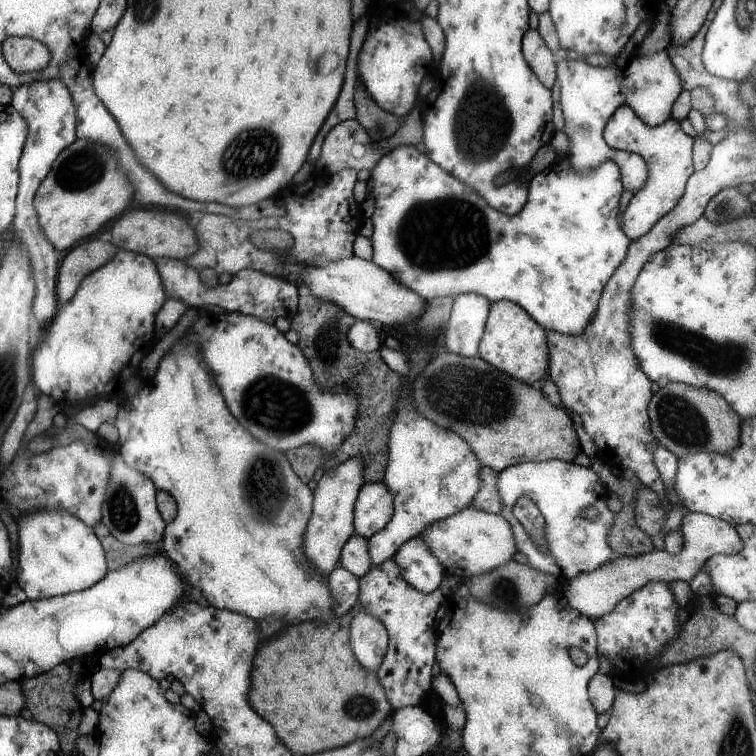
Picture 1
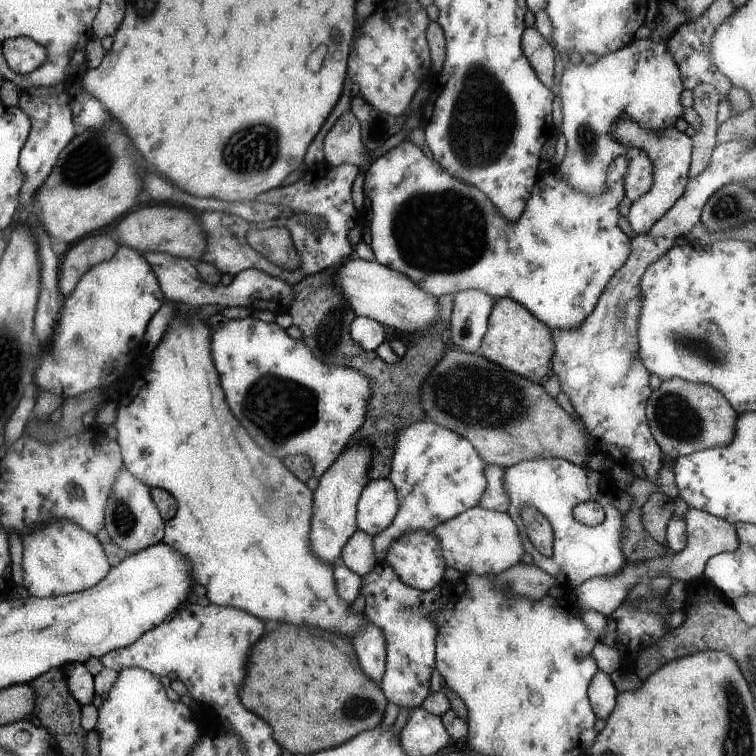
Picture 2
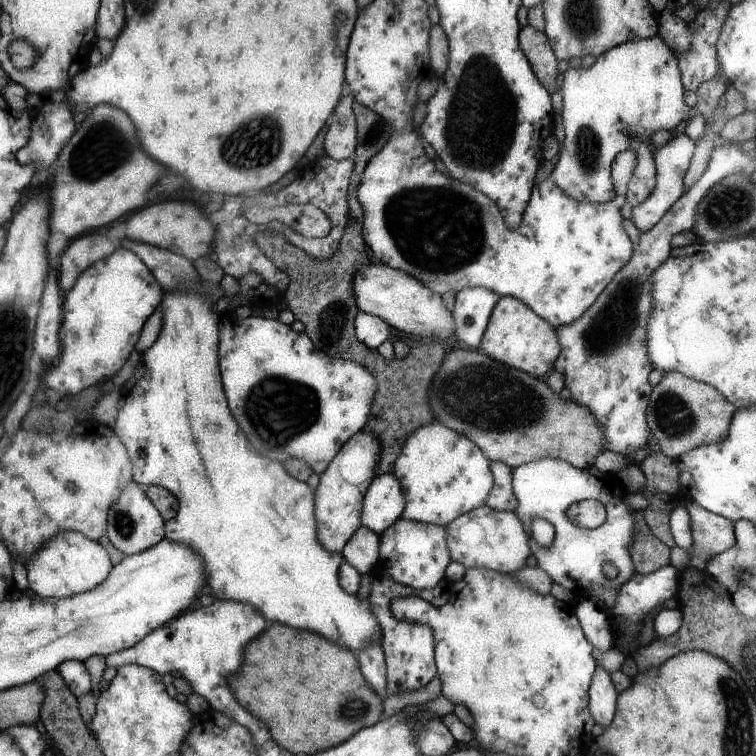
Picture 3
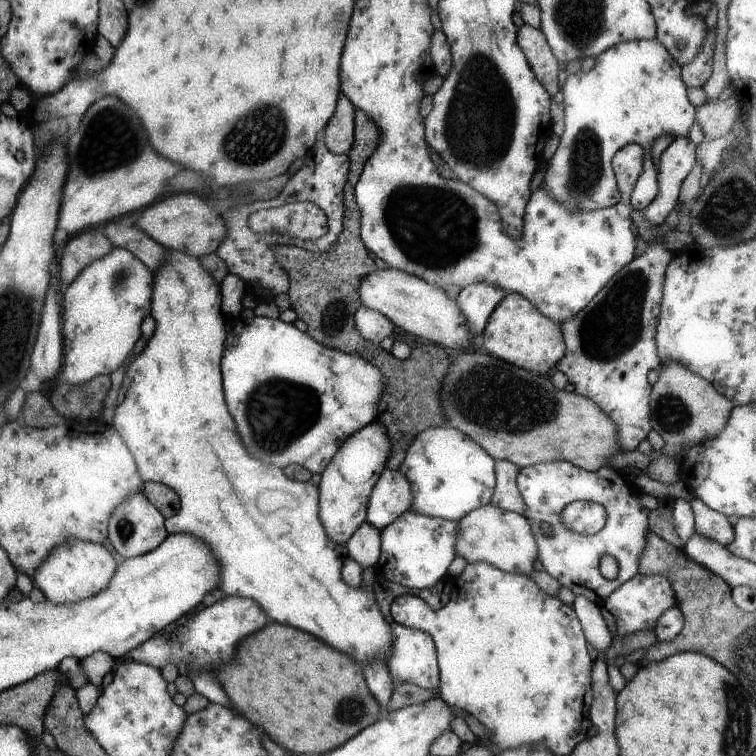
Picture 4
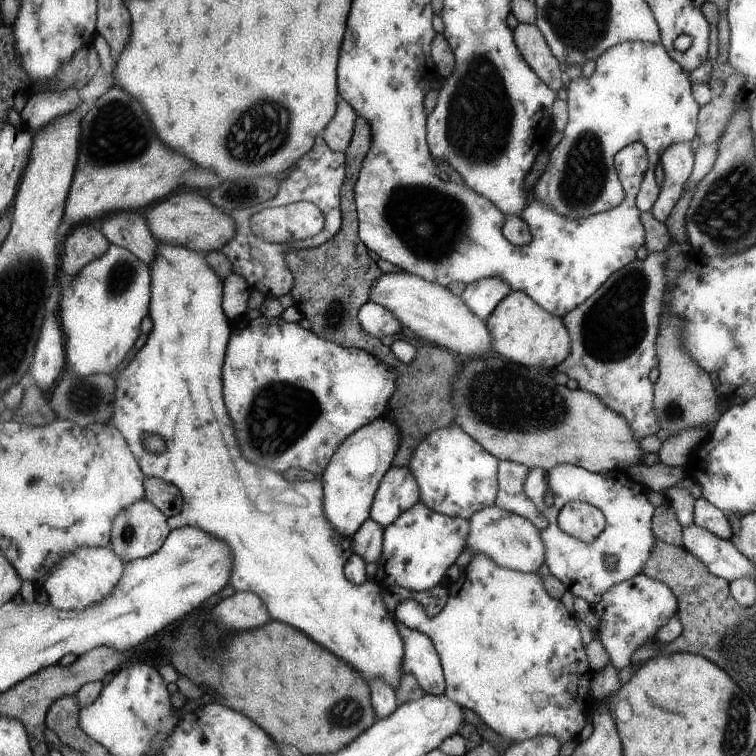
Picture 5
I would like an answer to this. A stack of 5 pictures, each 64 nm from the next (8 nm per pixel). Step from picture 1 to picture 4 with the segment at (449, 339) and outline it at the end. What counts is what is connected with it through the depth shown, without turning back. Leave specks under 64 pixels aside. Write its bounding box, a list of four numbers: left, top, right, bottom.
[455,282,507,338]

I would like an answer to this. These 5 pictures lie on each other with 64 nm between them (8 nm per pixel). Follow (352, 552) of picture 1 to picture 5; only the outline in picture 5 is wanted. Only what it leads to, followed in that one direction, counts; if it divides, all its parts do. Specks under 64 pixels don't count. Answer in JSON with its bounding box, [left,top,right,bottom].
[345,518,383,564]

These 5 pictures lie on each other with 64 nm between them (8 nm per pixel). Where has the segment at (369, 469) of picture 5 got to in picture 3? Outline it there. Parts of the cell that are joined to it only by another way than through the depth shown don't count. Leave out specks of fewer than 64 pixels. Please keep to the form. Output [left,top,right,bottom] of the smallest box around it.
[315,430,381,554]

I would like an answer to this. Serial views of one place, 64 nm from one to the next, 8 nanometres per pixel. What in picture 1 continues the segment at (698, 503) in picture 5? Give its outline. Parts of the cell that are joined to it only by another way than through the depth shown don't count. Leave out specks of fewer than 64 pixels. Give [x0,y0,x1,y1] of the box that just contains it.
[557,512,743,620]

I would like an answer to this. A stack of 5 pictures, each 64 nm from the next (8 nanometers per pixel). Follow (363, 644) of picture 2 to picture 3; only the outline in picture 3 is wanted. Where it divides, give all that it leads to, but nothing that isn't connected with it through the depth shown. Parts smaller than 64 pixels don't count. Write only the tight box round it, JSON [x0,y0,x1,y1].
[357,642,387,696]

